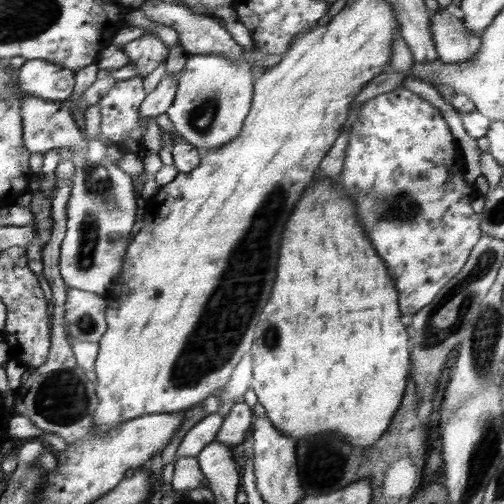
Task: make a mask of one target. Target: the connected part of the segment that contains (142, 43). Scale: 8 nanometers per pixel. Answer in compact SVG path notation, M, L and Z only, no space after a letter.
M153 34L144 36L125 44L123 52L130 58L130 65L136 65L138 77L146 77L162 61L166 61L169 49L166 44Z

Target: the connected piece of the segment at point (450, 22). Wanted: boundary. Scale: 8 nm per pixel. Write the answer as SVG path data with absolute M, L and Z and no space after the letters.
M444 8L431 17L432 39L442 63L458 65L470 61L480 51L480 34L470 32L465 23Z

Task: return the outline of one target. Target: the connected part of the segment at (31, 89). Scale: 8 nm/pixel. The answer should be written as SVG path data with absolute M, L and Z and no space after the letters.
M41 59L26 60L20 70L21 89L46 100L64 100L76 88L76 72Z

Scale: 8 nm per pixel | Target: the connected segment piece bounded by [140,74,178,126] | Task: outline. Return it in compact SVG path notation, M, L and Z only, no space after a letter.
M165 74L162 77L156 88L142 102L140 113L143 119L143 126L147 126L148 119L156 119L159 114L164 114L171 107L177 86L178 78L176 76Z

